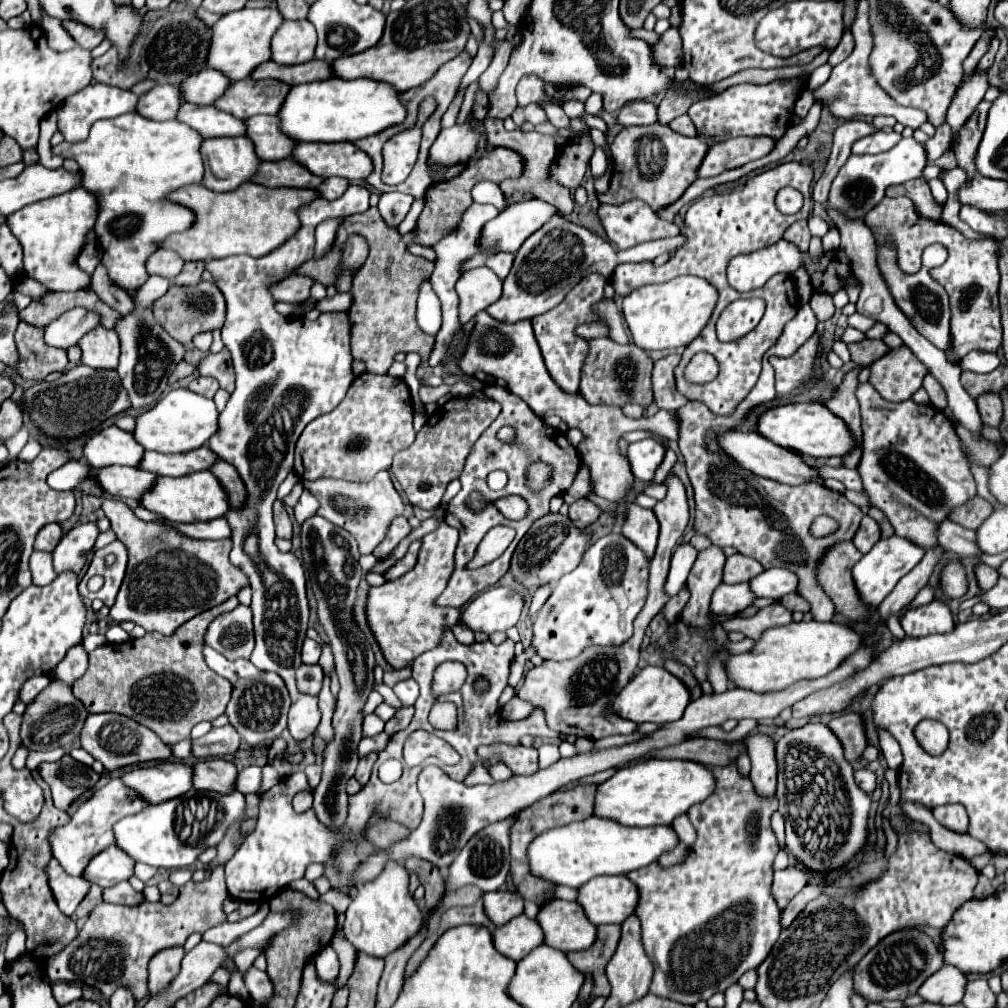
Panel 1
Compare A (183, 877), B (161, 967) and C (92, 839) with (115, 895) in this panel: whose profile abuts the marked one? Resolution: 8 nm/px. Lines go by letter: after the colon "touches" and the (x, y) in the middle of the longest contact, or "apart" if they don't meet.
A: apart
B: apart
C: apart

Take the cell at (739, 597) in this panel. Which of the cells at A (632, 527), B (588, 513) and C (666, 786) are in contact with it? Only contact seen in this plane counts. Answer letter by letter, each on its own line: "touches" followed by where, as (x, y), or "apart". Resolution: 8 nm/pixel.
A: apart
B: apart
C: apart

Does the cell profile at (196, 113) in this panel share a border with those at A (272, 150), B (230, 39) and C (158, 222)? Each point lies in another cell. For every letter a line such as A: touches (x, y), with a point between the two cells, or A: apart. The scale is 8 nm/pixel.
A: touches (244, 126)
B: apart
C: touches (191, 127)

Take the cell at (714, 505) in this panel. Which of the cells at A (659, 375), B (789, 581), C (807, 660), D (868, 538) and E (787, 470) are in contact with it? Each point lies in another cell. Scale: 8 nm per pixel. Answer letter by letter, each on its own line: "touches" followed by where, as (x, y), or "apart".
A: touches (680, 406)
B: touches (788, 570)
C: touches (822, 621)
D: touches (858, 528)
E: touches (750, 470)

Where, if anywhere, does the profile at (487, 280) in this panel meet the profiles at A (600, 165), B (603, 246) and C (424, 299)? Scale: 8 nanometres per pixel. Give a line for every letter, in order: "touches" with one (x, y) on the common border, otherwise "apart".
A: apart
B: touches (499, 298)
C: apart

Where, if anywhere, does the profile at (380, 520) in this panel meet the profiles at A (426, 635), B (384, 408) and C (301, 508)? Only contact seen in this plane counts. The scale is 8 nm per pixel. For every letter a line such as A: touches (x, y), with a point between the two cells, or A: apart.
A: apart
B: touches (344, 479)
C: touches (315, 497)

